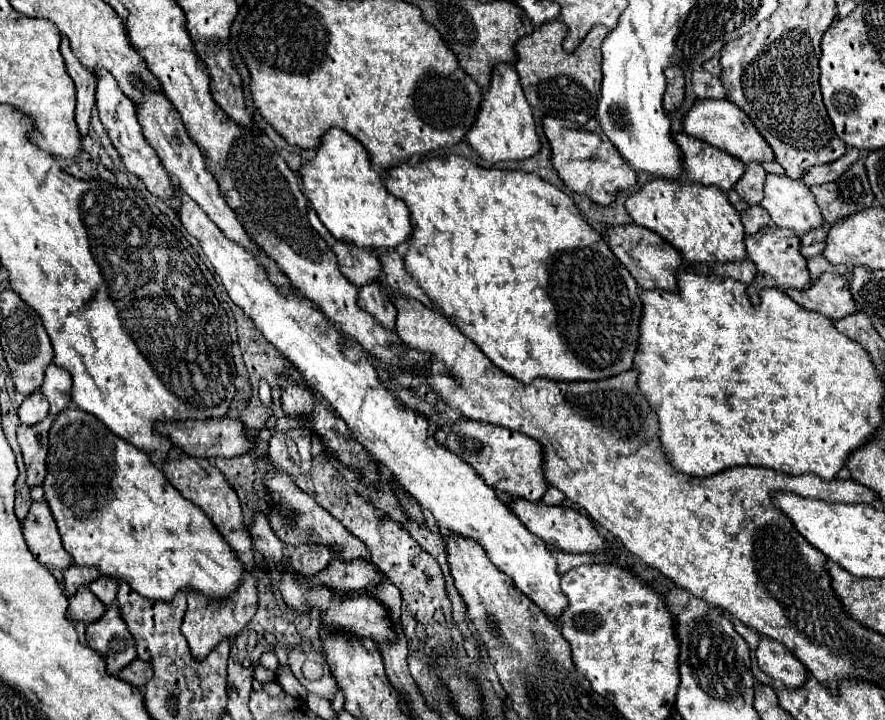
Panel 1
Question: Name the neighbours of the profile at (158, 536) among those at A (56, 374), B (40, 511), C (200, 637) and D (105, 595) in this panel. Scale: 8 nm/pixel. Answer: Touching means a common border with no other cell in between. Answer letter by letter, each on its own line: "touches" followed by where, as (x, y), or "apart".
A: touches (63, 410)
B: touches (58, 531)
C: touches (215, 598)
D: touches (110, 576)

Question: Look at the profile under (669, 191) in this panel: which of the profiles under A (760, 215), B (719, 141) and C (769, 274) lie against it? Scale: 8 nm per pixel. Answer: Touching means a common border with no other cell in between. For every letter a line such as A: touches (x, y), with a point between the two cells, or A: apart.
A: touches (742, 225)
B: apart
C: touches (745, 247)

